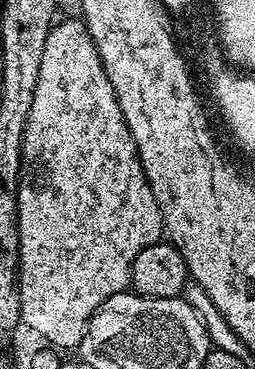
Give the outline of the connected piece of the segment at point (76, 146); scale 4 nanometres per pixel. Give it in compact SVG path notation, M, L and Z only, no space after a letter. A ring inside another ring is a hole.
M83 18L64 19L53 22L50 33L46 37L46 49L42 49L42 67L38 69L38 85L34 85L34 101L30 104L30 115L26 117L26 129L22 141L22 163L20 180L18 181L18 293L20 294L20 321L36 335L41 335L45 344L56 349L64 347L79 348L82 337L88 328L93 313L110 297L125 290L131 281L131 266L142 249L161 242L164 235L162 213L158 209L158 201L154 201L154 193L146 181L146 173L142 169L142 161L136 152L134 137L130 137L130 129L122 117L122 109L116 100L114 89L104 72L102 61L98 57L98 49L88 32Z

